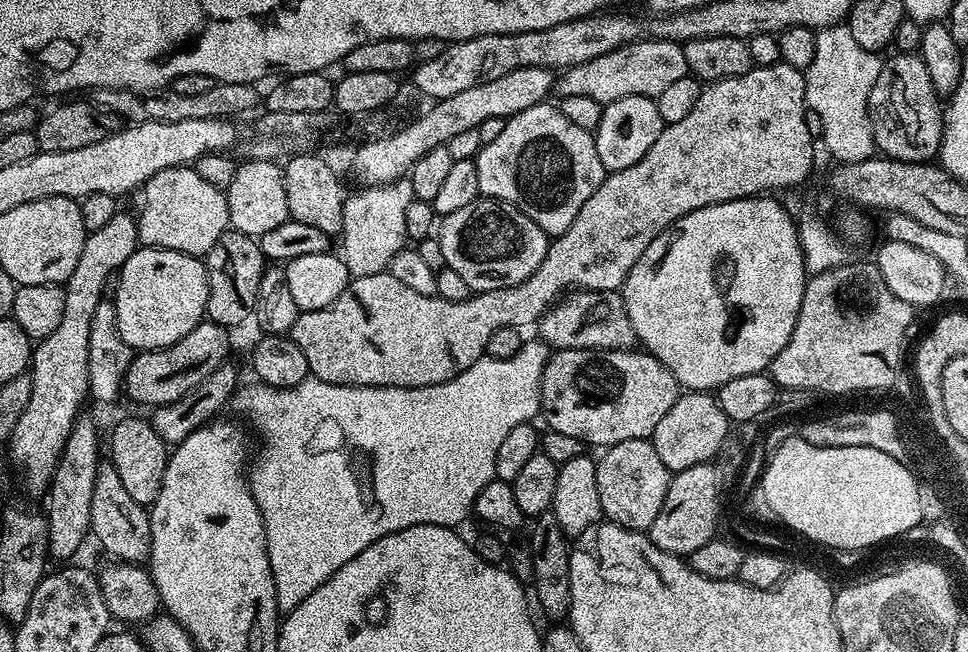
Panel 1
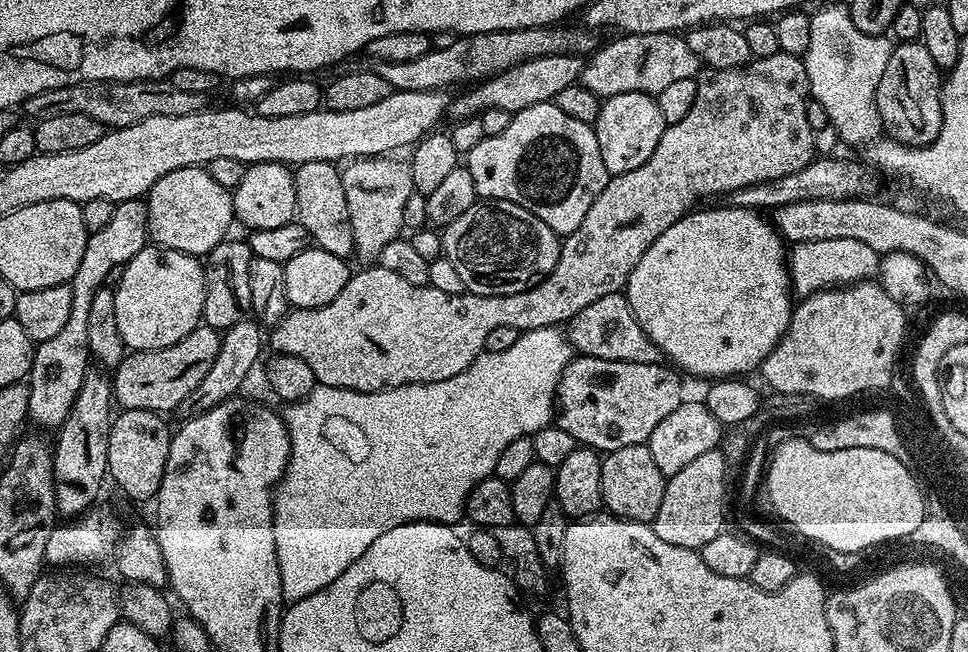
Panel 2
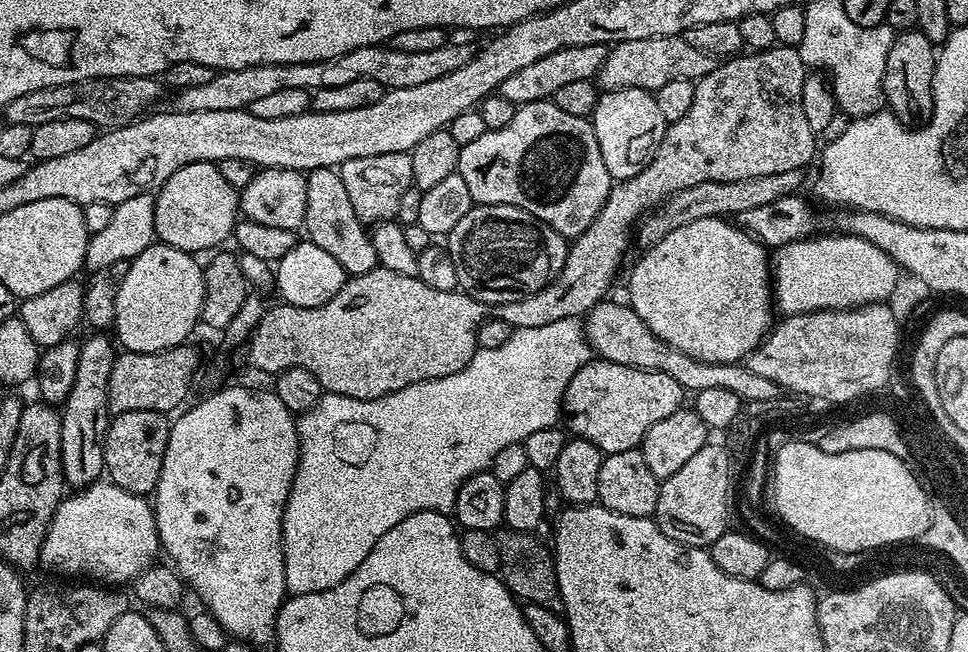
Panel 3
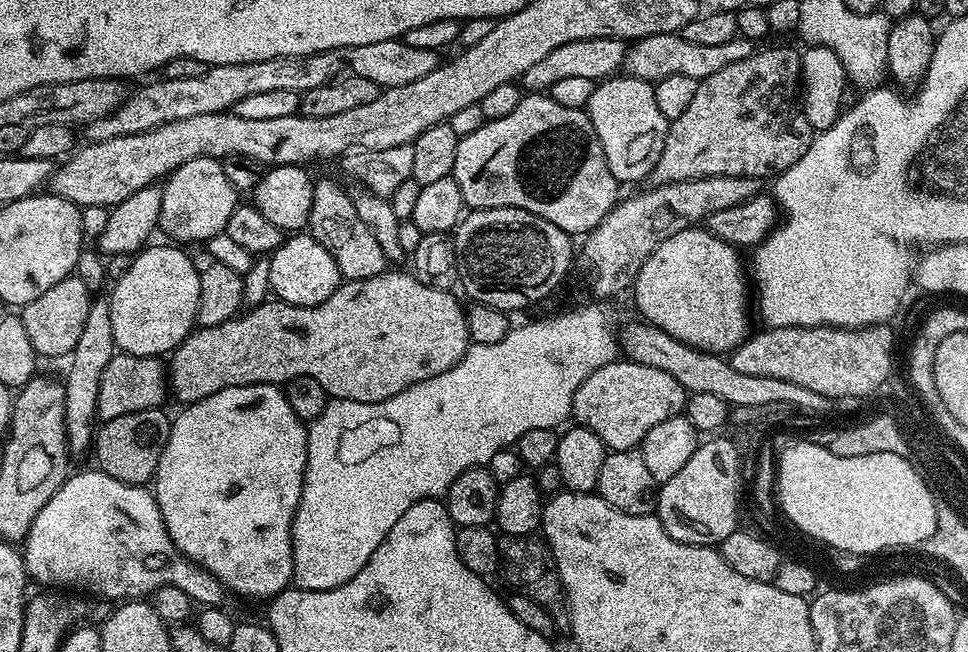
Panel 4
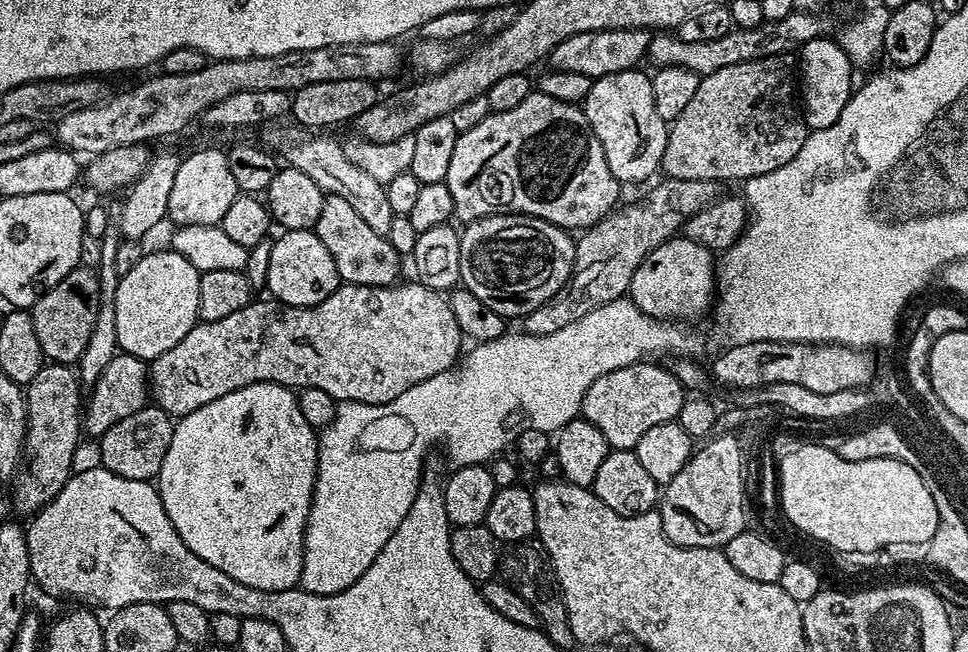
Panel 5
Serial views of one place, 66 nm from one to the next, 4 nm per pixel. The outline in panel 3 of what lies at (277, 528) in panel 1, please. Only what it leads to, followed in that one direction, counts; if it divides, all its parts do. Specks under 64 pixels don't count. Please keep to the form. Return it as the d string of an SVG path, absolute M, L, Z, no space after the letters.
M562 318L562 322L549 322L547 326L534 326L533 328L517 328L510 334L510 338L498 350L486 350L477 348L474 358L458 374L446 374L446 378L434 378L426 382L418 382L406 386L397 392L391 392L389 396L374 398L373 400L359 400L358 398L346 398L342 394L324 392L318 403L309 412L299 413L296 420L296 429L300 439L300 457L294 474L292 489L288 495L288 501L284 507L282 518L282 538L284 539L284 565L286 566L286 586L293 596L310 594L318 590L326 590L330 586L338 586L342 578L354 574L358 570L358 562L374 550L374 542L386 534L386 530L394 530L398 522L402 522L410 514L419 512L443 512L451 513L456 506L458 490L466 478L470 478L479 472L489 471L494 462L494 454L502 450L502 446L510 446L523 442L535 434L537 430L546 430L561 419L562 405L564 403L564 391L570 386L570 378L578 374L583 364L593 359L594 353L588 345L588 339L584 336L583 323L577 318Z

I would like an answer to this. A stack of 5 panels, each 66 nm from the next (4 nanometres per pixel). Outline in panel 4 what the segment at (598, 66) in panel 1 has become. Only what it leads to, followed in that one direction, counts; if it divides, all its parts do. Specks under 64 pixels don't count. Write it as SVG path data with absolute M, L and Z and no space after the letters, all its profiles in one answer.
M667 32L635 41L625 51L623 71L634 78L649 82L670 78L670 74L686 74L686 78L701 81L730 66L730 62L742 62L742 58L750 58L753 51L753 41L739 34L730 42L722 42L722 46L698 46L694 42L686 42L686 38L677 33Z

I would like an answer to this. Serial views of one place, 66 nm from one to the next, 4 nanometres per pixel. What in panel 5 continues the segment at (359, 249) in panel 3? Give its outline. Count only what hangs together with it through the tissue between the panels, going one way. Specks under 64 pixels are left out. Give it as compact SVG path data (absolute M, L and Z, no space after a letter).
M325 195L322 214L318 214L314 231L322 246L330 250L330 258L334 258L334 266L338 266L343 283L387 288L401 279L402 257L396 253L394 246L390 246L388 237L374 234L374 230L370 230L366 221L350 207L350 202L343 198Z

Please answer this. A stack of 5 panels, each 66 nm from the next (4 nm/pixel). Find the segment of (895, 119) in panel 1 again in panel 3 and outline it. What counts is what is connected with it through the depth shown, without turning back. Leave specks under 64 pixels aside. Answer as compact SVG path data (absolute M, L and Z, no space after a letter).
M917 30L897 32L890 54L886 54L883 99L903 124L912 126L917 122L927 122L932 117L932 83L937 55L937 45Z

